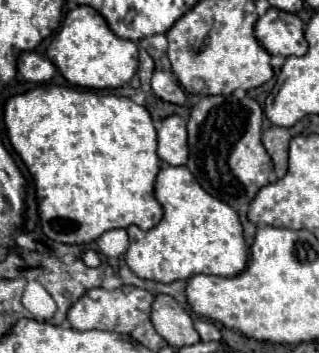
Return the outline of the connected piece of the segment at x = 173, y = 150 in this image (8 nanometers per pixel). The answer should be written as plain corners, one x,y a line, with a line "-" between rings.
169,116
161,122
159,136
159,158
171,166
183,166
187,162
187,130
181,116

